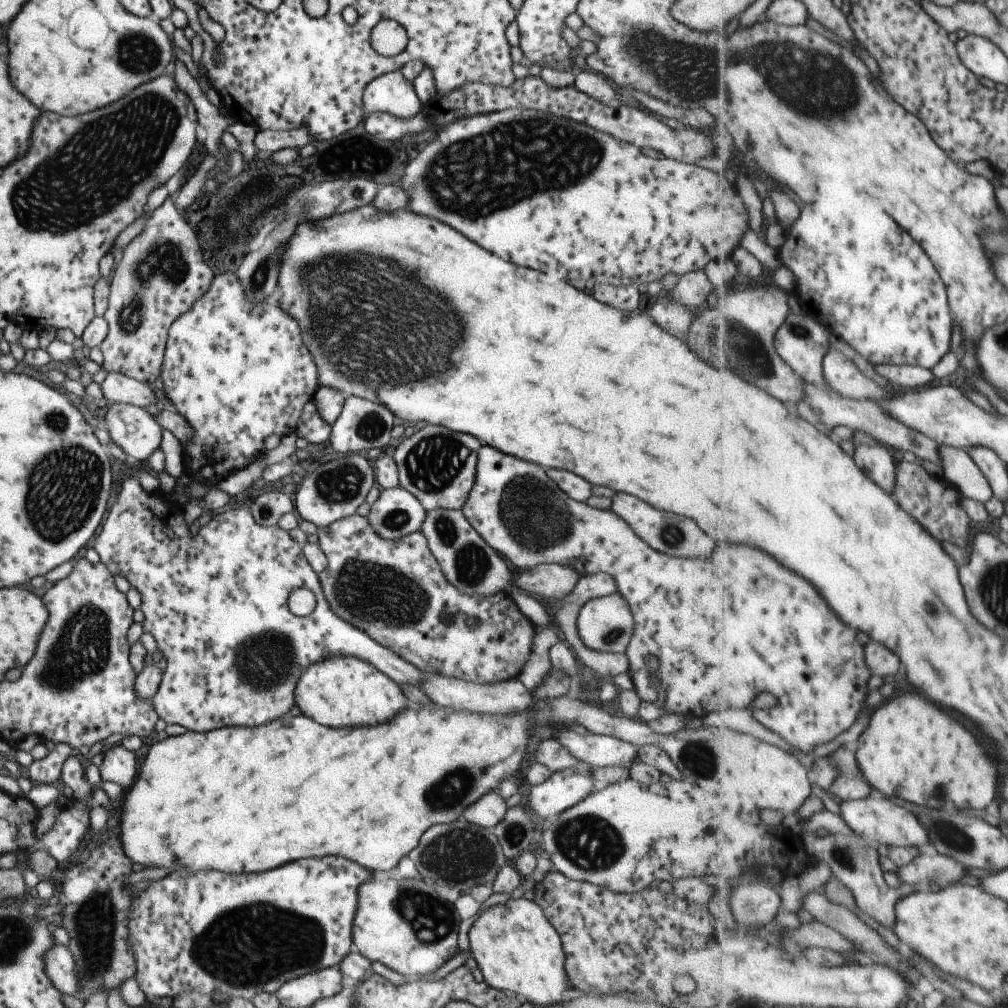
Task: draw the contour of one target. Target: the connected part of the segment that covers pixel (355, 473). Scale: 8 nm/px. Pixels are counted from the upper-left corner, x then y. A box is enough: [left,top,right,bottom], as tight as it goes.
[291,454,374,528]

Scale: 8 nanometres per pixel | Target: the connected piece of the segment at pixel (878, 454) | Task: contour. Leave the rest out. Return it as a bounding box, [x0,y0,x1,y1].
[855,446,898,492]

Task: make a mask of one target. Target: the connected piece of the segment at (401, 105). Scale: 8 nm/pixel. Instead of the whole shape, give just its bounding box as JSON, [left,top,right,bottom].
[362,69,422,120]

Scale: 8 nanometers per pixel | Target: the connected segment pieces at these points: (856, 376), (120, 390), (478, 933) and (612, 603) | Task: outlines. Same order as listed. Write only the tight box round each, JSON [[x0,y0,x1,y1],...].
[[823,347,892,401],[100,373,156,408],[468,897,572,1006],[576,592,633,652]]

